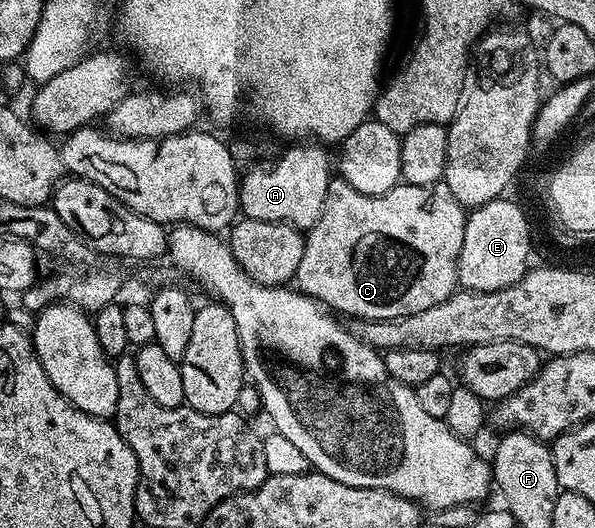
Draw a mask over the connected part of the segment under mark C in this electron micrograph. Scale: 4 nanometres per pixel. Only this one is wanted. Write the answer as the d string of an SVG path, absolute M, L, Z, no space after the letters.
M341 178L331 179L326 191L324 210L314 227L305 233L304 258L300 258L300 266L296 277L297 291L313 297L319 304L333 310L335 313L343 312L344 315L354 316L353 318L358 320L391 320L408 314L416 314L420 310L428 310L454 295L459 287L458 259L460 258L460 246L464 242L464 226L466 225L467 215L467 209L463 208L460 202L456 202L452 190L448 190L445 182L429 184L428 186L416 186L415 184L399 182L392 190L388 190L388 194L369 196L368 194L360 194L360 190L356 190L346 180Z

